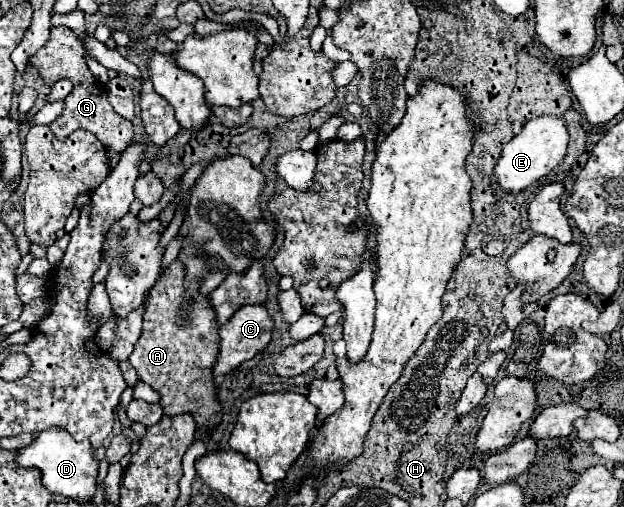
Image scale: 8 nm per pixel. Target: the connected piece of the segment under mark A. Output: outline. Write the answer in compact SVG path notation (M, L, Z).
M173 261L149 291L143 315L143 333L129 357L139 379L149 383L161 395L165 415L189 411L197 423L197 439L205 429L213 429L221 421L221 405L217 401L215 377L211 367L219 353L219 335L209 299L199 295L197 283L183 279L185 269Z

